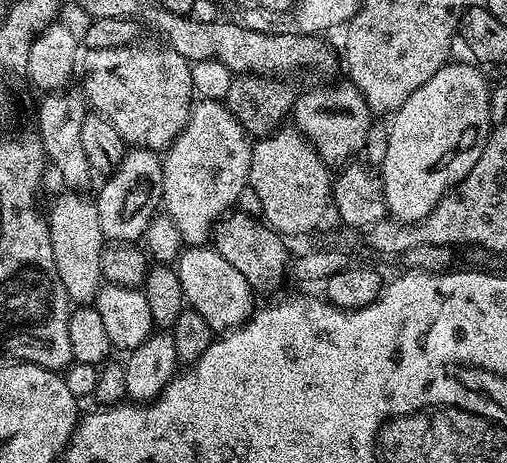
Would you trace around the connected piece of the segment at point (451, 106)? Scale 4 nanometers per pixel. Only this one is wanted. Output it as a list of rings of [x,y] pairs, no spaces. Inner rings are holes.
[[[456,61],[446,63],[445,66],[437,70],[435,77],[431,77],[431,81],[426,81],[424,85],[419,85],[419,89],[415,89],[415,93],[411,93],[411,97],[407,97],[407,101],[403,101],[403,105],[392,112],[391,118],[388,120],[387,157],[383,157],[381,162],[379,178],[382,193],[385,195],[387,212],[392,218],[399,220],[401,223],[419,223],[421,219],[427,217],[427,213],[431,213],[431,209],[435,209],[435,205],[439,205],[441,198],[449,192],[449,188],[454,187],[459,181],[463,181],[463,177],[467,177],[467,173],[471,173],[475,161],[479,161],[479,153],[483,153],[485,142],[489,140],[491,130],[489,111],[491,83],[485,80],[485,75],[481,72],[484,70],[480,66],[474,65],[472,62],[469,63],[456,63]]]

